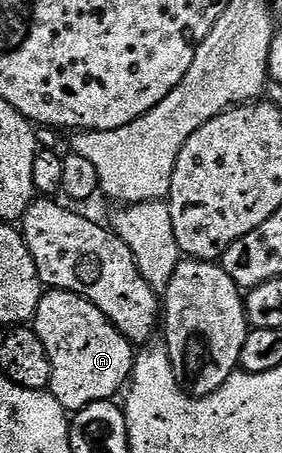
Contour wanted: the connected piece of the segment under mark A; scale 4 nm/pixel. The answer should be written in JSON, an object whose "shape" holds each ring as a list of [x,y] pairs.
{"shape":[[[57,290],[43,291],[40,302],[38,303],[38,309],[36,310],[36,314],[32,321],[32,327],[34,333],[40,338],[40,342],[48,354],[50,365],[52,366],[52,374],[50,375],[50,386],[48,391],[50,395],[56,398],[56,402],[60,402],[60,406],[64,406],[66,408],[67,413],[73,414],[82,408],[87,408],[89,404],[95,404],[101,400],[114,400],[115,397],[117,397],[117,392],[119,391],[119,395],[119,393],[127,387],[130,379],[130,371],[134,368],[134,357],[136,355],[135,345],[131,344],[124,334],[120,334],[118,327],[114,325],[114,323],[111,322],[109,318],[107,318],[105,314],[95,306],[95,304],[88,302],[85,296],[78,296],[75,292],[59,292]]]}

